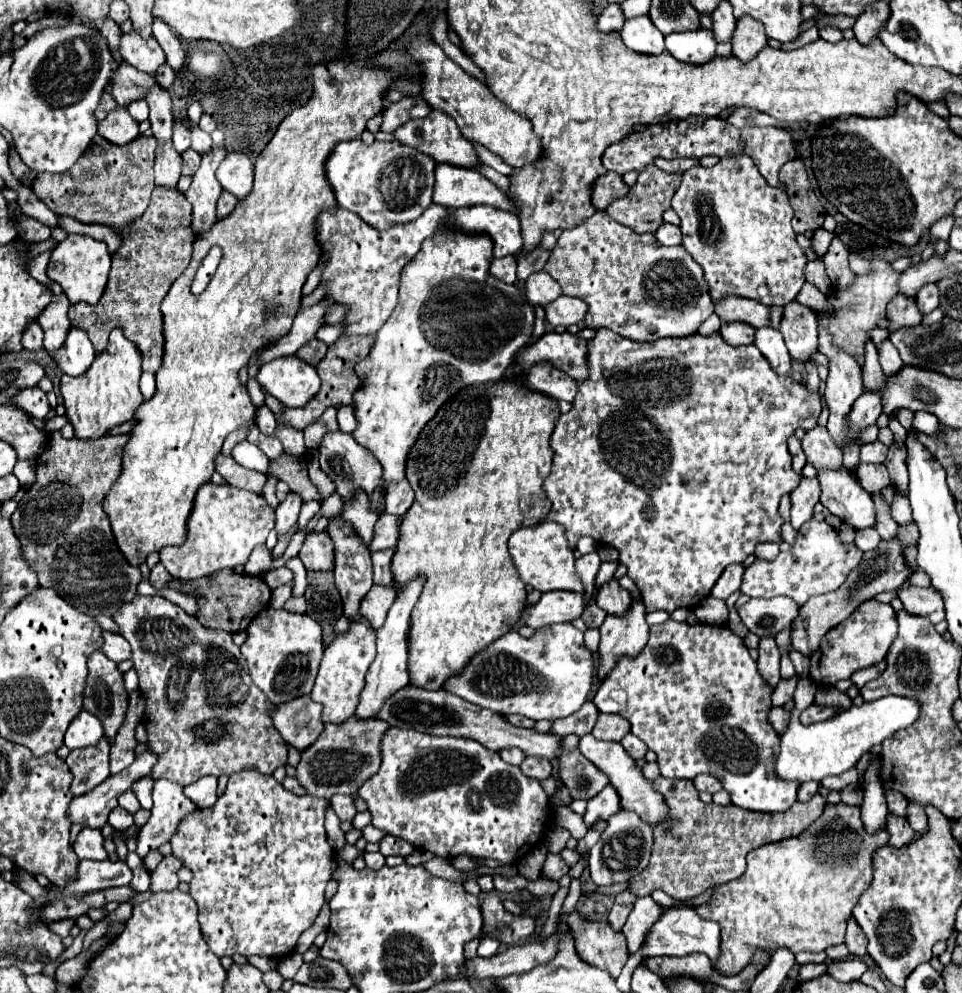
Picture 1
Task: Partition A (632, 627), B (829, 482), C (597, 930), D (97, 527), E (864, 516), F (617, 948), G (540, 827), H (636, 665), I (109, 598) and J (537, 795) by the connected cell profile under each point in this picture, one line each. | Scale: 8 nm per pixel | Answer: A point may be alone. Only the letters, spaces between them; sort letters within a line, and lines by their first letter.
A
B E
C F
D I
G J
H

